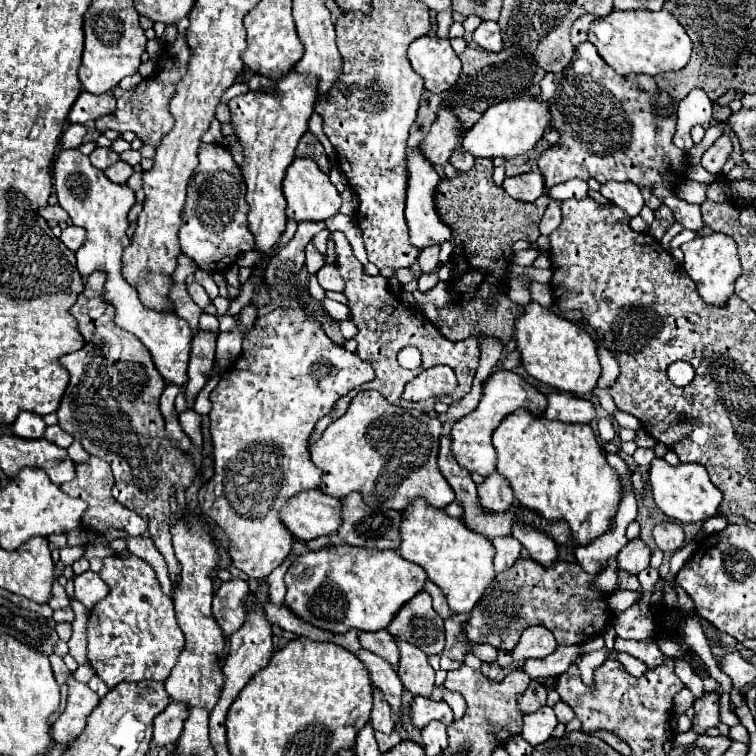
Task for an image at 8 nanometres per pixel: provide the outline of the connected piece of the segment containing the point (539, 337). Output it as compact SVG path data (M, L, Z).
M533 301L525 307L525 317L515 321L515 341L523 367L537 381L573 395L585 395L595 389L601 375L597 345L577 323L565 321Z

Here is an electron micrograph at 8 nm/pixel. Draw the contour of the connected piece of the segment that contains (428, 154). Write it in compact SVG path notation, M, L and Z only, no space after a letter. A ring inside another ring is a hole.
M441 107L437 121L417 147L431 165L445 165L457 145L457 135L461 133L463 129L455 119L455 113L449 107Z

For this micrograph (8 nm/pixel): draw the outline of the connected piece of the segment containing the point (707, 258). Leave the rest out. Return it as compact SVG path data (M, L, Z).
M713 233L709 237L695 237L693 241L681 245L681 251L685 255L685 271L693 279L699 297L707 305L725 307L729 297L733 295L733 285L737 277L741 275L741 261L737 257L737 245L727 237L725 233Z

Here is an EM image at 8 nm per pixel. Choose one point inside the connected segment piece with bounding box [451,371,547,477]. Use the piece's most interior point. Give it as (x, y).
(504, 393)

